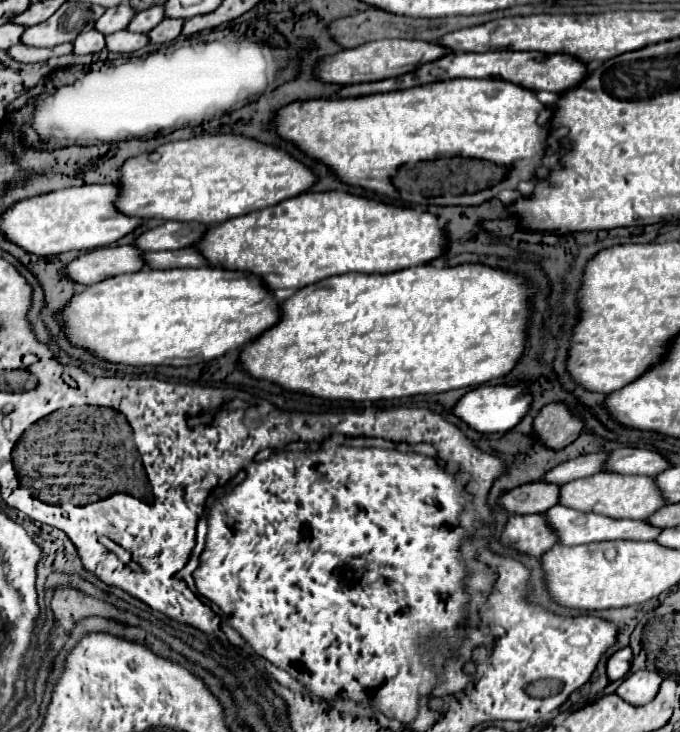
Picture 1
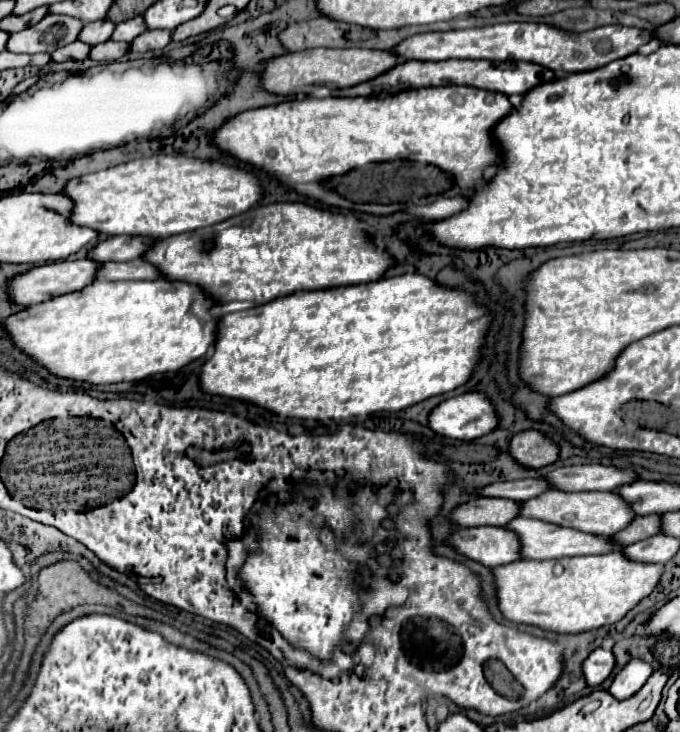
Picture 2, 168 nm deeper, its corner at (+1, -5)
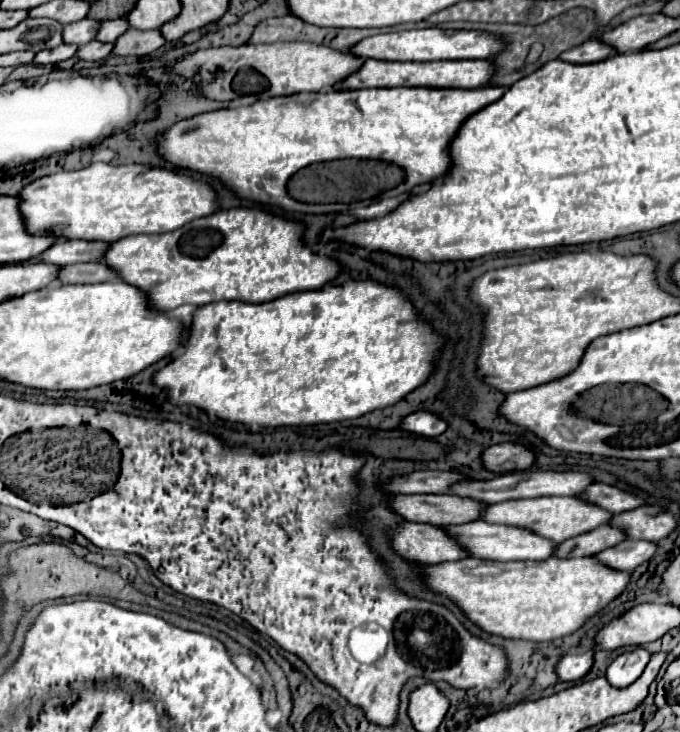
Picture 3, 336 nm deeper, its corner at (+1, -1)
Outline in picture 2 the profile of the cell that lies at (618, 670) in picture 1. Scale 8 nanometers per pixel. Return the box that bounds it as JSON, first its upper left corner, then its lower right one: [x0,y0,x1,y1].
[583,648,615,686]

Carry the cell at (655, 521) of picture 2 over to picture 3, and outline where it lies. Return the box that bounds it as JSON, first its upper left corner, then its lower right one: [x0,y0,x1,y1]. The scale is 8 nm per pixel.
[553,524,625,558]

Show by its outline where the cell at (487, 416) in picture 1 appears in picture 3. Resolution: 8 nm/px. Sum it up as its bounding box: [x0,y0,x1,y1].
[399,412,447,438]

